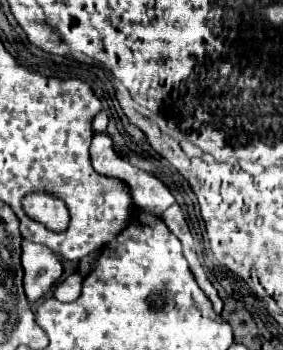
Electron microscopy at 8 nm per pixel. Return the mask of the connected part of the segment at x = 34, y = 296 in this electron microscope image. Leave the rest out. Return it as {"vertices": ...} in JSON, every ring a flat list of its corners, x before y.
{"vertices":[[27,240,23,242,21,264,25,270,23,286,25,286,27,300,31,304,39,302,63,274,59,258,51,250,47,250,47,246,39,246]]}

